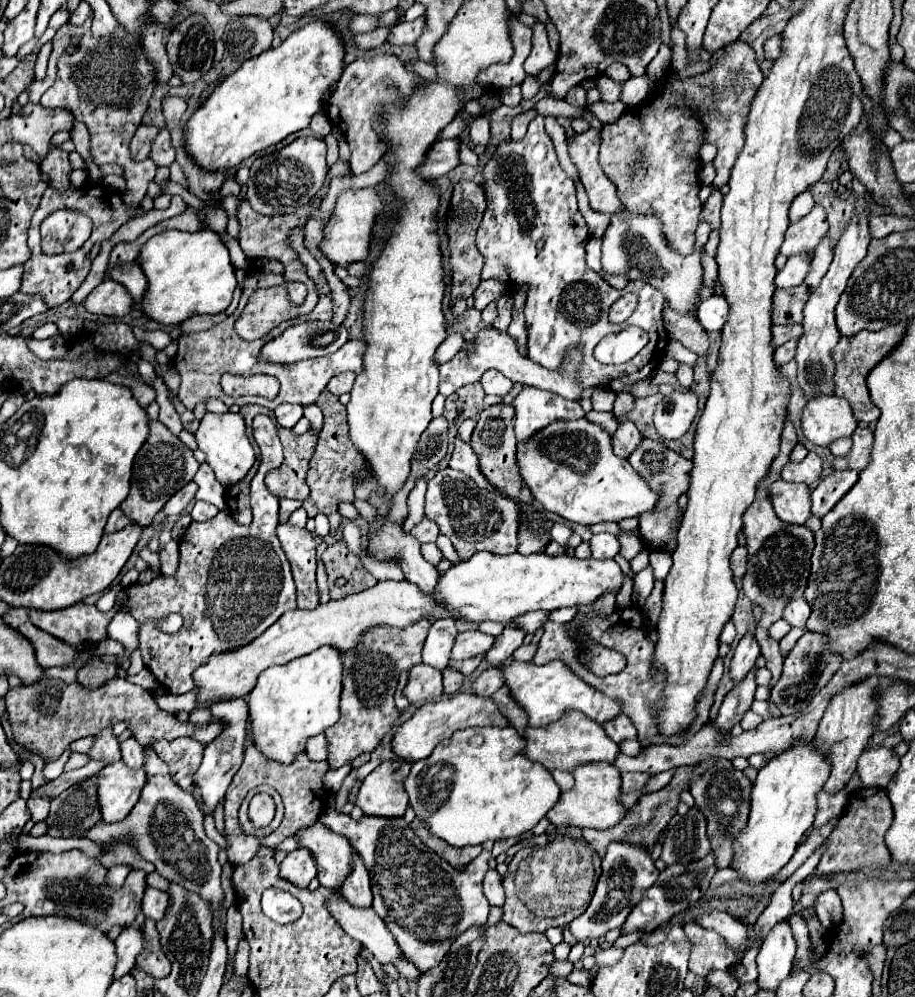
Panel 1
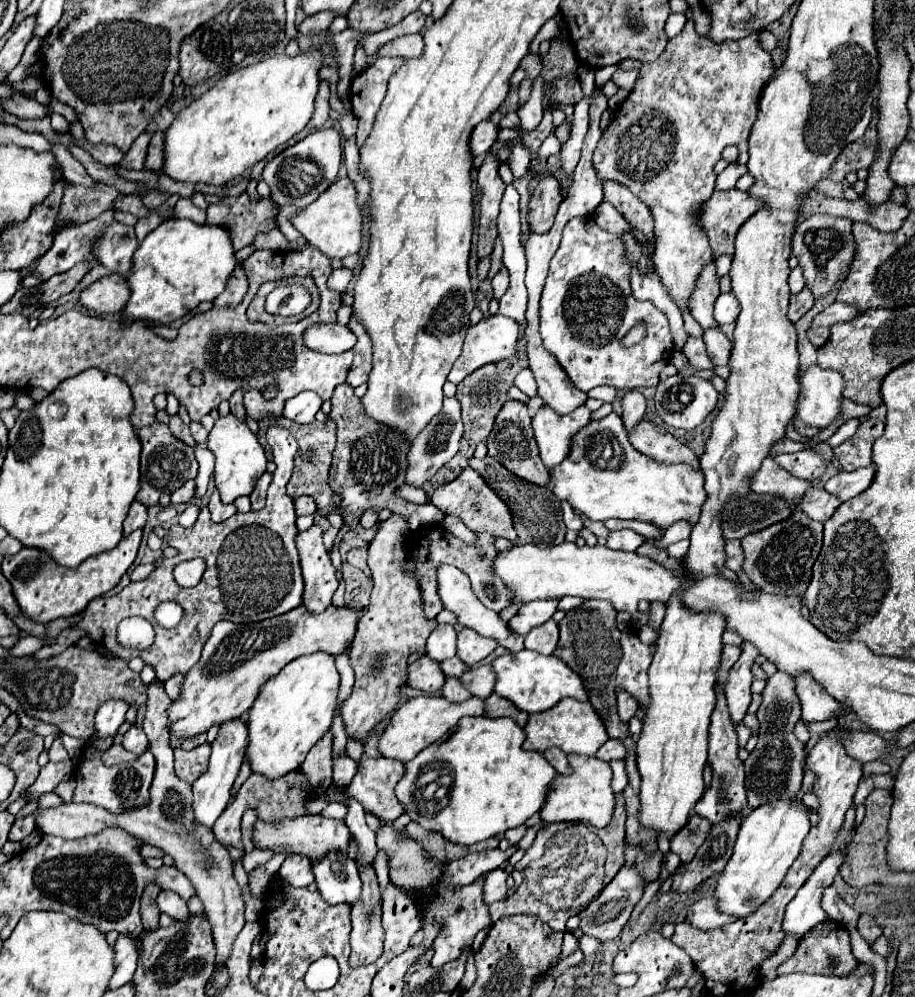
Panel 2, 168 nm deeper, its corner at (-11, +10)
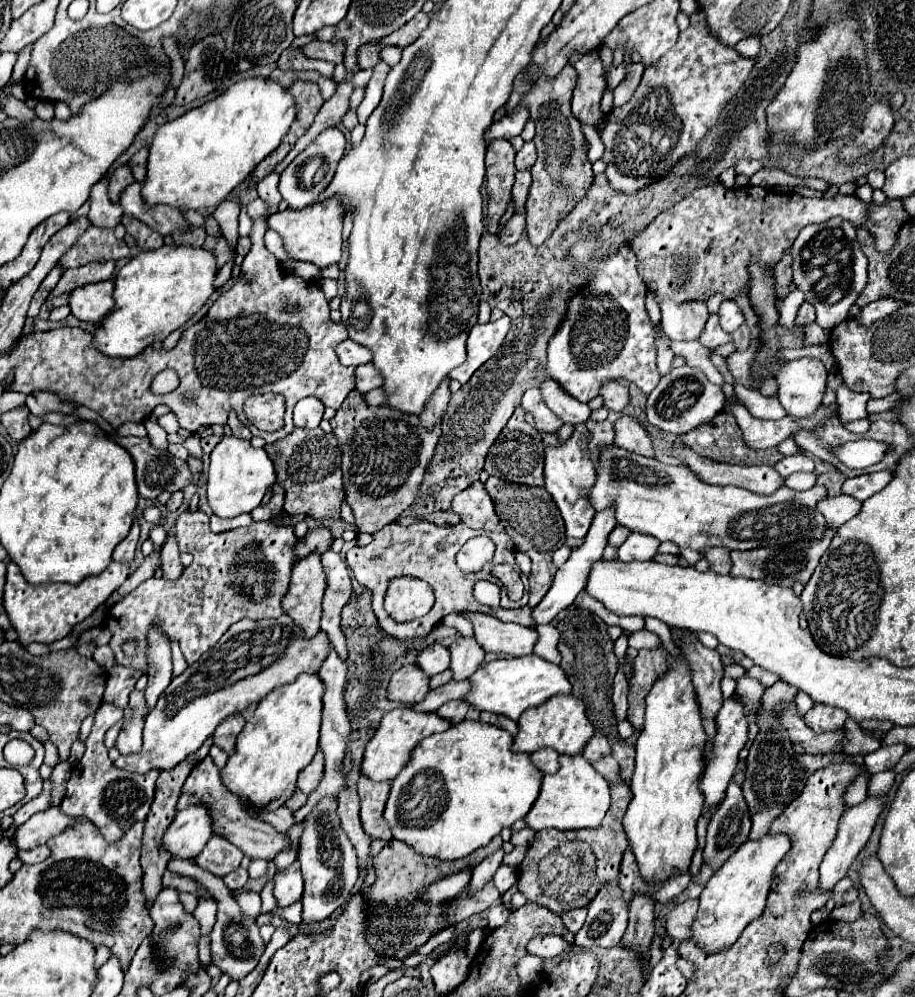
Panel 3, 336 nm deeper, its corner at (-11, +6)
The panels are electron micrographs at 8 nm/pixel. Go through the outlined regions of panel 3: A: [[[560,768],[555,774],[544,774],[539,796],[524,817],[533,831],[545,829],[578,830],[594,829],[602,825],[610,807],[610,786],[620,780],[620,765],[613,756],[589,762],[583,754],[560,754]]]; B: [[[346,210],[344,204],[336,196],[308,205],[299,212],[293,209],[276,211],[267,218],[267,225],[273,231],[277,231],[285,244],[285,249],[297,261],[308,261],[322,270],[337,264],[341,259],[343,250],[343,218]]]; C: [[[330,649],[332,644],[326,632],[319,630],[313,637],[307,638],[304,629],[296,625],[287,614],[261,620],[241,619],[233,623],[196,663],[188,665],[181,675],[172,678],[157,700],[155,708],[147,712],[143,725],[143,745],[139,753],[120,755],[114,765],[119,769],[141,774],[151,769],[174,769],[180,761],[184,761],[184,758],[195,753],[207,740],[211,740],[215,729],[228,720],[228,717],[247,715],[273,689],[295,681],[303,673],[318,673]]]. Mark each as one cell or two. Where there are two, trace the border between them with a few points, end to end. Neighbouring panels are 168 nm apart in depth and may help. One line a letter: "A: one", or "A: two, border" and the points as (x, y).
A: two, border (592, 762), (593, 767), (610, 785)
B: one
C: one

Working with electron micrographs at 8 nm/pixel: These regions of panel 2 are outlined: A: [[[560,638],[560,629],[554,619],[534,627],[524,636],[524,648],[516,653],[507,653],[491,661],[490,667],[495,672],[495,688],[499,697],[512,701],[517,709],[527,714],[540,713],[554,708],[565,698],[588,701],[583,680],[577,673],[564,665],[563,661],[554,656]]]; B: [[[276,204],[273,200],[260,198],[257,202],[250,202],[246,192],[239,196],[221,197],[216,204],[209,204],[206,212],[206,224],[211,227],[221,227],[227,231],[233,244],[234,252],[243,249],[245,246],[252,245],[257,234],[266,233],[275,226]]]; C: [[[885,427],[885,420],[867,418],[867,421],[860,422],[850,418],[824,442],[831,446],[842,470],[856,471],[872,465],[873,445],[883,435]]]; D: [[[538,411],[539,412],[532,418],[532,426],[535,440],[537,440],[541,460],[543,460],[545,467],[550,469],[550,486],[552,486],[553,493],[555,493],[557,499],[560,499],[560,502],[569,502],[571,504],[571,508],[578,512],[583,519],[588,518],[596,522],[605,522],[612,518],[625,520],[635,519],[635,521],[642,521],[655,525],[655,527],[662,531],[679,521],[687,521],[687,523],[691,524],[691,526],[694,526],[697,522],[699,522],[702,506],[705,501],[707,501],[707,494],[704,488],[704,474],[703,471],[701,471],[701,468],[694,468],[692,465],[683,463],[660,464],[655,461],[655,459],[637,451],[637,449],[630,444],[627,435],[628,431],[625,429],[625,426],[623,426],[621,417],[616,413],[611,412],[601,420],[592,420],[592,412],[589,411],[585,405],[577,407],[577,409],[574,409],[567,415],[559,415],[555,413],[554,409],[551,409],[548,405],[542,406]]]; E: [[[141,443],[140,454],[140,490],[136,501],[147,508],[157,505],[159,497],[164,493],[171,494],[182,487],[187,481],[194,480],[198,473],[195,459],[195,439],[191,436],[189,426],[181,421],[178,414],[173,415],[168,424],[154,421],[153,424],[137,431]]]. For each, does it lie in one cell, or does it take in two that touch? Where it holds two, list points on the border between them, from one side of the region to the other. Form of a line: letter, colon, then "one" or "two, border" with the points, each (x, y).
A: two, border (524, 648), (539, 652), (553, 655)
B: one
C: two, border (860, 422), (856, 431), (848, 439), (832, 448)
D: two, border (592, 420), (572, 438), (568, 455), (550, 470)
E: two, border (168, 424), (168, 429), (174, 436), (192, 447)

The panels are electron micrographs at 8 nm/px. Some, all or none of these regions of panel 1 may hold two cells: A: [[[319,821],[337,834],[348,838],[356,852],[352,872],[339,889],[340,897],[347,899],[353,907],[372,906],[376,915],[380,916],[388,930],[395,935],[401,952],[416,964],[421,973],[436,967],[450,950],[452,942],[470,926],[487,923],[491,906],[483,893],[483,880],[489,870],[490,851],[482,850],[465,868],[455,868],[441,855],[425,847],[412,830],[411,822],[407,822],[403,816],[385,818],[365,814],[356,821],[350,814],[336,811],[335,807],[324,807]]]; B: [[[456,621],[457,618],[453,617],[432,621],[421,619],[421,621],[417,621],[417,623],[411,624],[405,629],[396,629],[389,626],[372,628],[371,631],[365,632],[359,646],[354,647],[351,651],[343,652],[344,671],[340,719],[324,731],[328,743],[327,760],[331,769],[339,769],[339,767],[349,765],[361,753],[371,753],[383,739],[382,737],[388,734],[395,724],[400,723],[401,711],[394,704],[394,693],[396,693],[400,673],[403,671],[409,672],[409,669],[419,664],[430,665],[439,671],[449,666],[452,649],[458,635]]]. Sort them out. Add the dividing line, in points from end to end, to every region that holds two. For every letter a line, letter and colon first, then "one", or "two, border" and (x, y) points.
A: two, border (356, 852), (366, 868), (370, 879), (372, 905)
B: two, border (431, 621), (421, 651), (423, 663)

